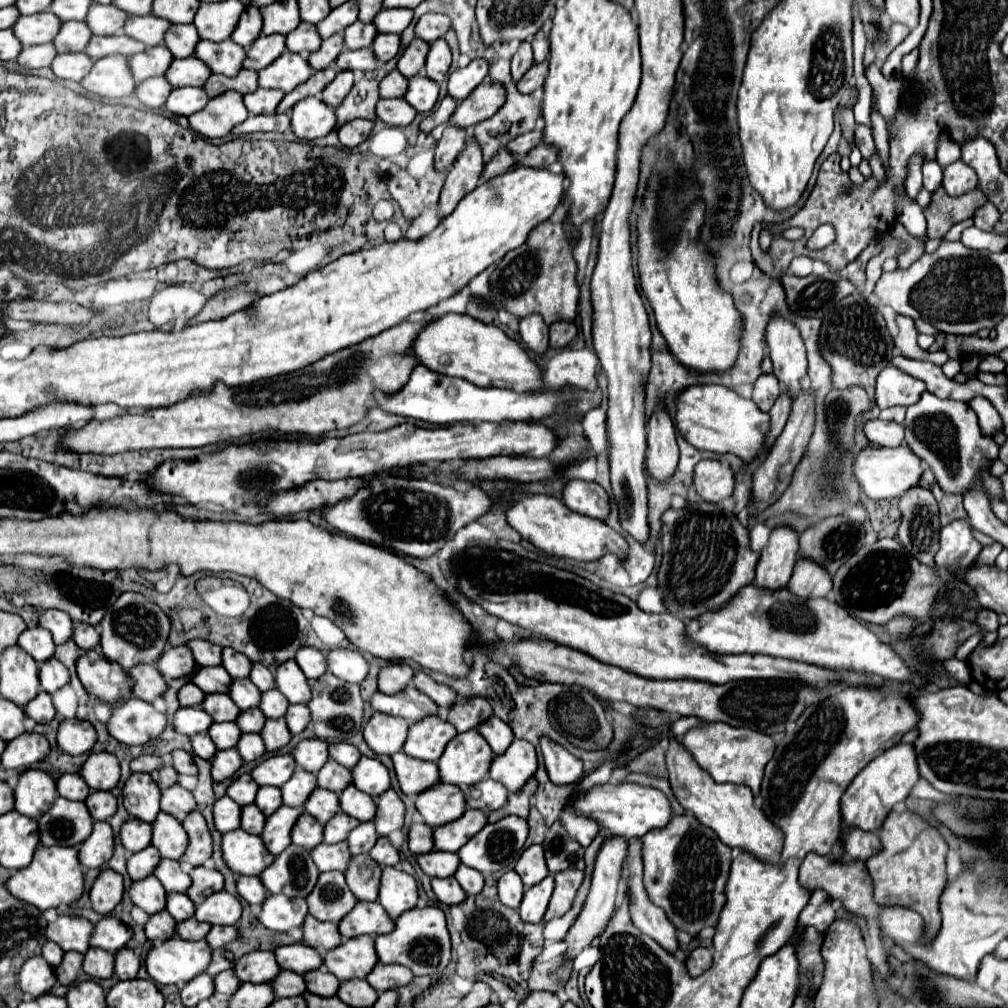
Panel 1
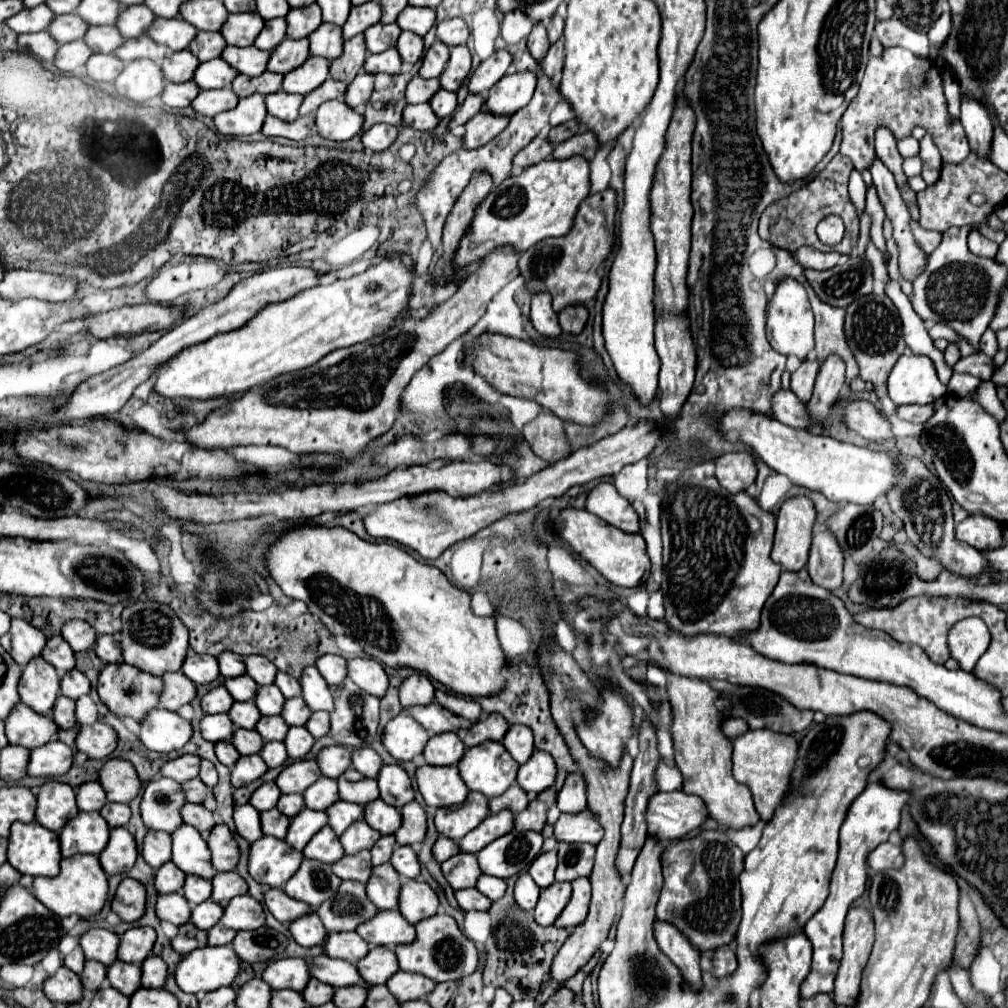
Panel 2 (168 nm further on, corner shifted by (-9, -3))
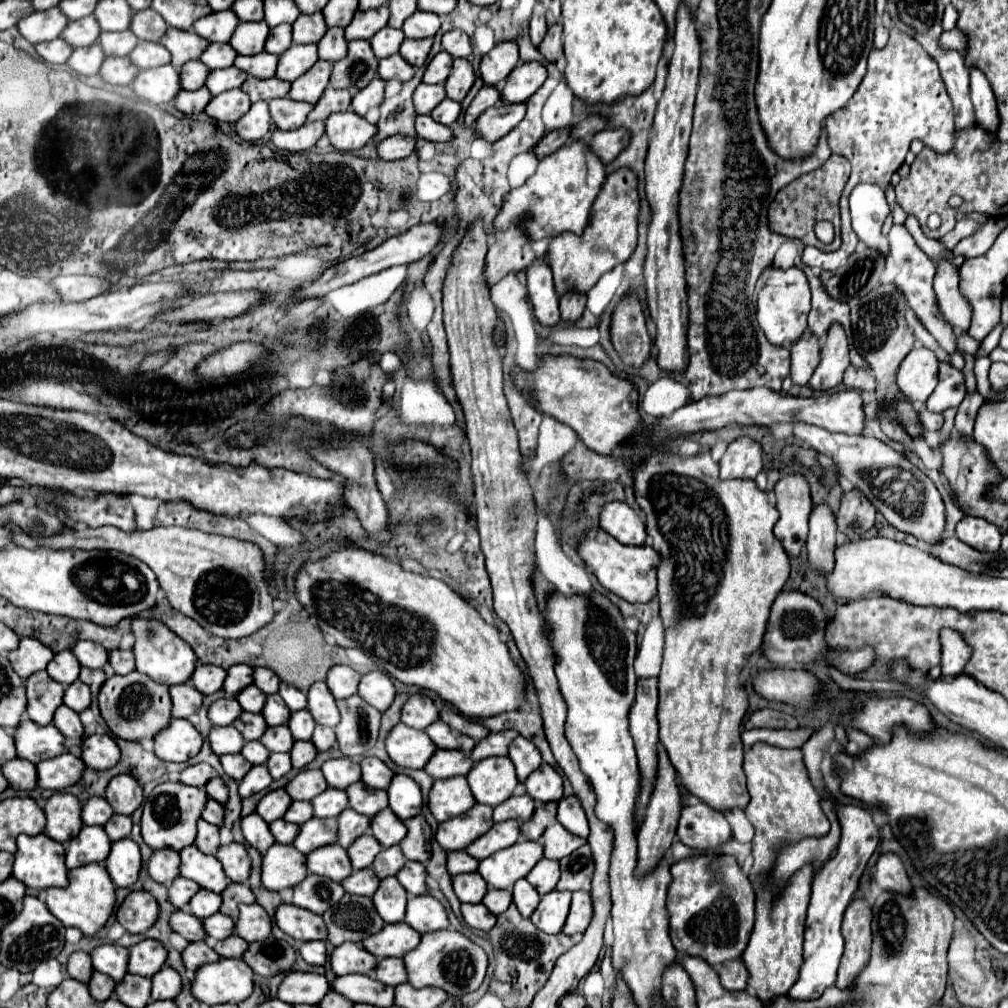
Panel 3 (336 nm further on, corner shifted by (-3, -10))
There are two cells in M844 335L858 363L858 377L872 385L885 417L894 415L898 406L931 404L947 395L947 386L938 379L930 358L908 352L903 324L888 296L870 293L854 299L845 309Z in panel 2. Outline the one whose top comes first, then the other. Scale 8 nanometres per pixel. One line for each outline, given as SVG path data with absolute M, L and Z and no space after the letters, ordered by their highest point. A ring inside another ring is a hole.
M871 293L854 299L854 302L845 309L844 335L858 363L858 377L872 385L885 417L894 415L897 406L888 396L887 378L896 362L908 352L908 349L904 341L903 324L893 302L886 295L878 296Z
M903 354L887 378L888 396L896 406L931 404L947 395L934 363L925 355Z

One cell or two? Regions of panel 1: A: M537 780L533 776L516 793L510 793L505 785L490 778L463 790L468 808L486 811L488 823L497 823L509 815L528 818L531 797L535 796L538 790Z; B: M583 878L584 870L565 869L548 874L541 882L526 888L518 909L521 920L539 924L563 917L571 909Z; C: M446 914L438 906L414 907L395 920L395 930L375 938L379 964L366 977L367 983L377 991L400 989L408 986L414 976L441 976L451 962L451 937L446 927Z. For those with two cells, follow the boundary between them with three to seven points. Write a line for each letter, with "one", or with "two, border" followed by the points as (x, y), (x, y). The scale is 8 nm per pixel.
A: two, border (510, 793), (504, 805), (487, 813)
B: two, border (554, 874), (554, 887), (543, 920)
C: two, border (380, 963), (402, 964), (414, 975)

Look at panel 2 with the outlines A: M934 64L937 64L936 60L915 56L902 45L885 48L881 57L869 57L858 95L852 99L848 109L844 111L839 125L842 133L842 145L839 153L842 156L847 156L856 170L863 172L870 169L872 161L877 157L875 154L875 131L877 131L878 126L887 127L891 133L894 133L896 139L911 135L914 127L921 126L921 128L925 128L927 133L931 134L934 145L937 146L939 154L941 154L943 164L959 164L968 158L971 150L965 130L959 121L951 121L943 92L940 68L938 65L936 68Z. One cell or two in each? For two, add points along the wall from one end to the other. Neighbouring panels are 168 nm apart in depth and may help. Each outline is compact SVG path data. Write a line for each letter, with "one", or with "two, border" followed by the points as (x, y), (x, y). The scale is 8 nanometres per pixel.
A: one

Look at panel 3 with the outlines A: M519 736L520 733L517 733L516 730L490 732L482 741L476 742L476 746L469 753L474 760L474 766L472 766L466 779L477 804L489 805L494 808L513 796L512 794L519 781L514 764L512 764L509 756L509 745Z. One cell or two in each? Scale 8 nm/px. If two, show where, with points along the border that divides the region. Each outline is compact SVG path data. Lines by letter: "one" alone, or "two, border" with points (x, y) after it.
A: two, border (508, 756), (488, 756), (474, 764)

